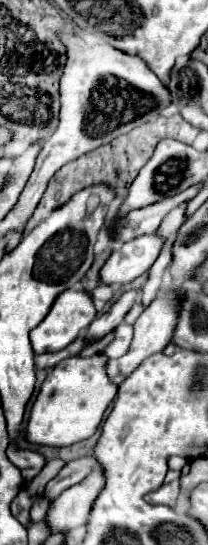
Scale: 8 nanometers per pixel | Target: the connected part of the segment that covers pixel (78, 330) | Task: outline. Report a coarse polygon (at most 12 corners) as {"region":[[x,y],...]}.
{"region":[[66,290],[32,330],[36,354],[74,342],[96,318],[86,292]]}

